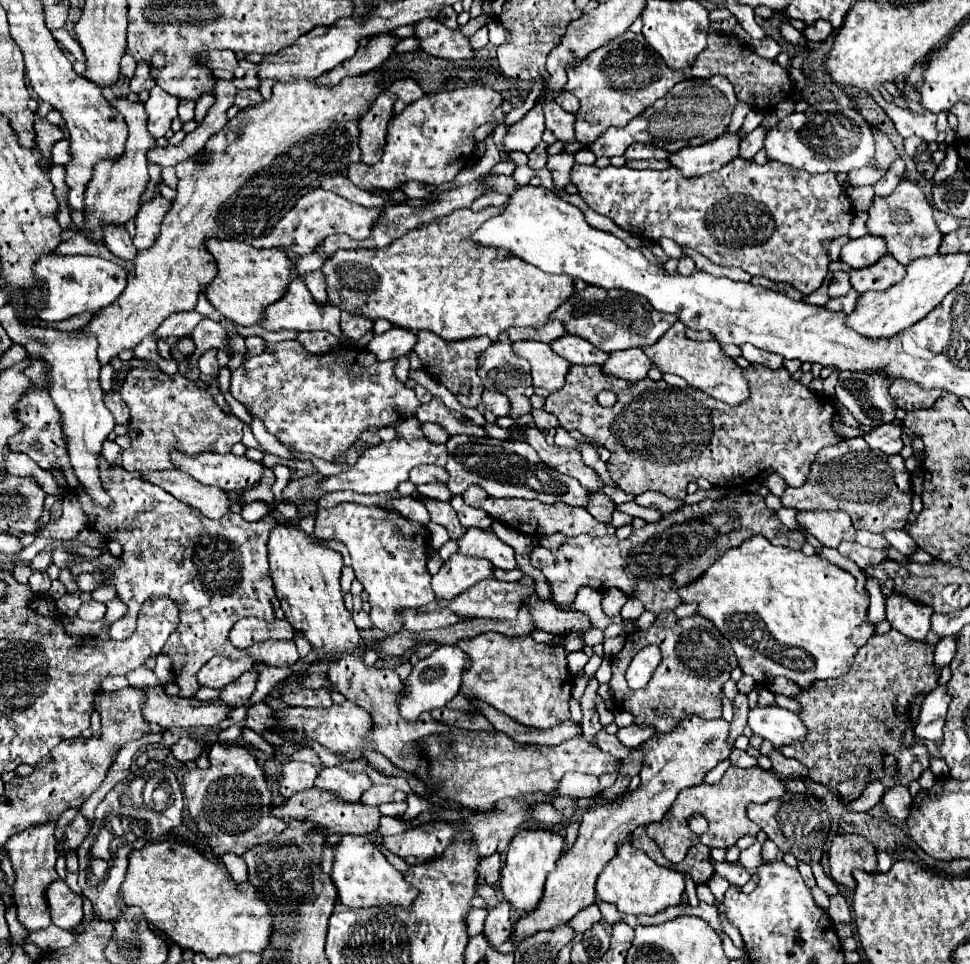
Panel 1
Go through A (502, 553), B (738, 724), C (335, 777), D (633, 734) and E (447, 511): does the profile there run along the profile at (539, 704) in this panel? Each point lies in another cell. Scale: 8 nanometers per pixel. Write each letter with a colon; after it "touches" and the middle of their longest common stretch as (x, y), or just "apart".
A: apart
B: apart
C: apart
D: apart
E: apart

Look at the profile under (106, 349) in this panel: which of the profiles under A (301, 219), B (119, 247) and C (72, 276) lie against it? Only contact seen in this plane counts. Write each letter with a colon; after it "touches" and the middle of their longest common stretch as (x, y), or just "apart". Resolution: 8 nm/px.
A: touches (284, 215)
B: touches (134, 264)
C: touches (118, 297)

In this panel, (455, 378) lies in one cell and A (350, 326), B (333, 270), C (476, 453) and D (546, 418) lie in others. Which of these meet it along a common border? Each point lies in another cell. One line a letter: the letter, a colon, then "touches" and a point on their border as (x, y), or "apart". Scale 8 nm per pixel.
A: apart
B: touches (455, 340)
C: apart
D: apart

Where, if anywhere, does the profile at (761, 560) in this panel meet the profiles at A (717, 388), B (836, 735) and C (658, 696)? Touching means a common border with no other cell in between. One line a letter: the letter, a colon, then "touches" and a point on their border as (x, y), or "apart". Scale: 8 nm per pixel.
A: apart
B: touches (846, 671)
C: touches (722, 634)

